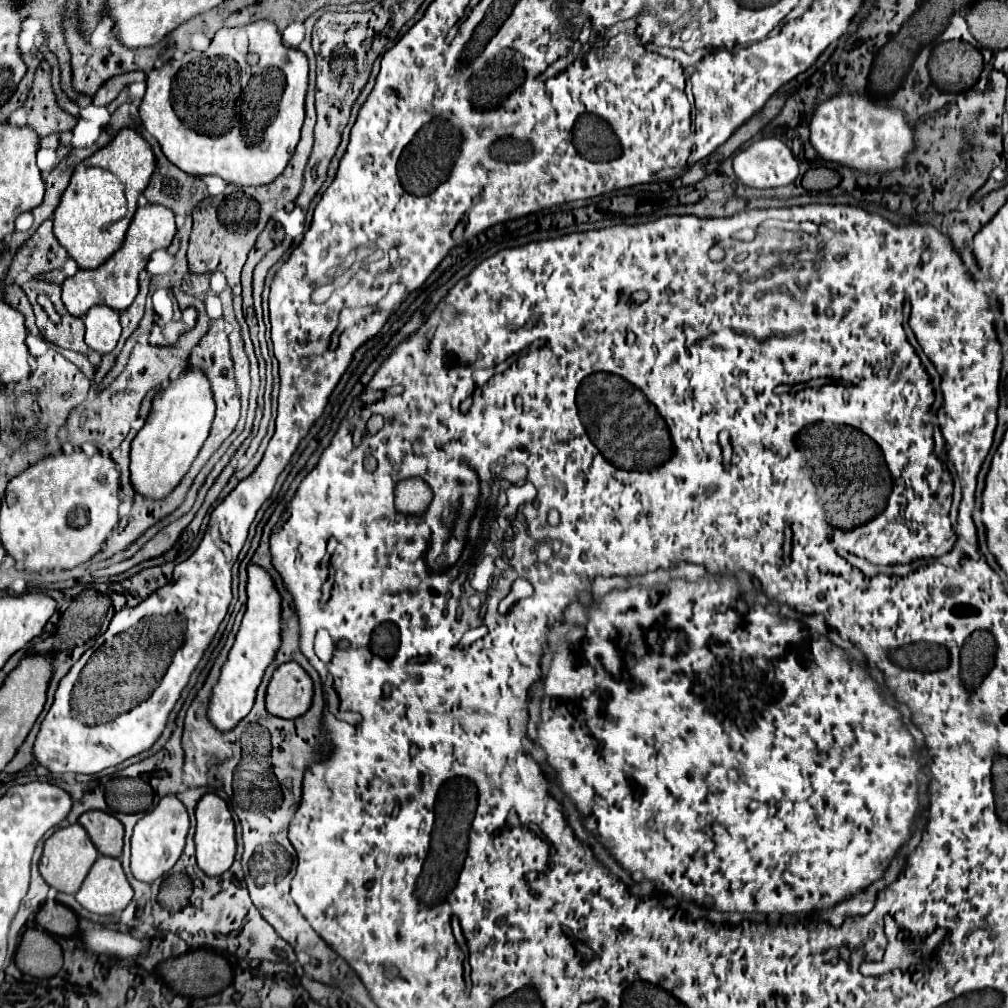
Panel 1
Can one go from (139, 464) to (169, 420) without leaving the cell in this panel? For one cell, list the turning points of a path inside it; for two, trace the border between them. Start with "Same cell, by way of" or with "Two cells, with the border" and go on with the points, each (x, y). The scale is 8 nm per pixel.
Same cell, by way of (150, 437)

